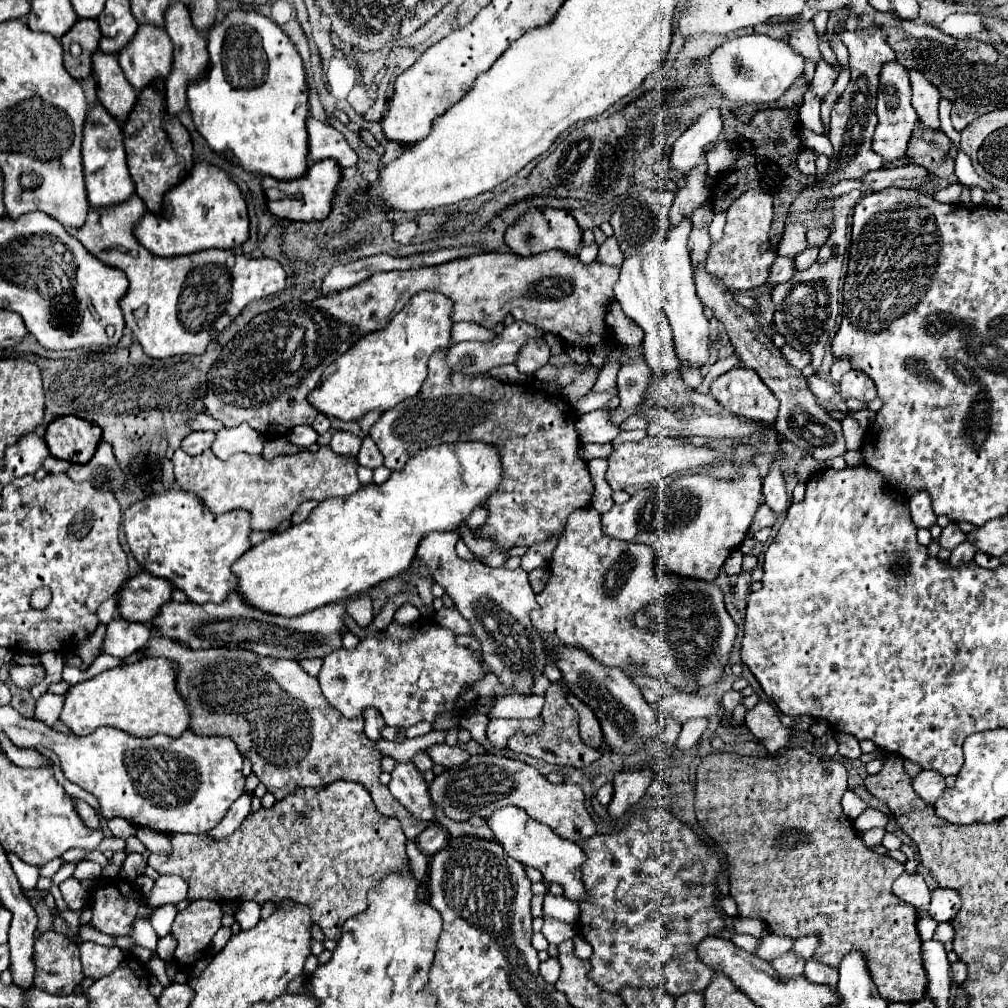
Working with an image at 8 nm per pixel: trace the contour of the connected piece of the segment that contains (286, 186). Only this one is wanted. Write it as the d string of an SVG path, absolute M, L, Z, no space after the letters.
M325 159L319 163L309 165L305 177L301 177L299 181L275 181L271 177L263 177L263 189L265 191L279 191L281 197L279 199L271 199L267 201L267 207L273 215L281 217L281 219L291 219L291 221L323 221L327 219L327 215L331 213L331 203L335 197L335 191L341 183L341 167L337 161Z

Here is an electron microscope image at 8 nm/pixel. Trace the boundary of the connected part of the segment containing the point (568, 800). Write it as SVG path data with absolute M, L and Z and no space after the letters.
M491 753L471 755L463 765L445 769L429 785L429 795L431 801L439 805L445 811L445 815L455 821L465 821L473 817L487 819L495 809L517 803L517 807L525 809L531 819L549 825L559 837L567 841L581 843L597 833L595 821L585 809L583 791L579 785L575 783L553 785L535 767L523 761L495 757Z

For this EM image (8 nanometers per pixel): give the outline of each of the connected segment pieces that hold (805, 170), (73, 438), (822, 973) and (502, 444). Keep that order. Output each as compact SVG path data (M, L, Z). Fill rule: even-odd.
M805 149L805 151L799 153L797 165L799 165L799 171L803 175L817 175L817 171L815 171L815 155L813 155L811 149Z
M59 417L49 423L45 441L51 457L69 463L87 463L101 441L101 427L79 417Z
M815 957L807 961L803 975L813 983L827 983L831 987L837 985L837 969L831 965L823 965L821 961L815 961Z
M439 351L429 359L429 373L421 391L415 397L399 403L395 409L383 413L369 435L379 445L379 451L385 457L385 467L389 467L391 471L401 469L415 451L429 445L469 439L497 445L503 459L503 481L485 503L485 507L489 509L489 519L481 525L481 537L491 535L501 543L503 549L509 549L515 545L531 547L533 543L545 541L551 535L561 535L569 513L591 503L593 483L587 463L577 455L581 443L575 431L575 417L575 409L561 397L545 395L535 387L505 383L491 377L489 373L475 377L453 373L445 363L445 351Z

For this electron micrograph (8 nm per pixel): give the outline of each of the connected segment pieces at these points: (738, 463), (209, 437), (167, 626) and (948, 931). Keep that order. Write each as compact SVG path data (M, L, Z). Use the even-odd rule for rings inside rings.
M737 443L733 449L733 465L737 469L731 479L711 475L681 475L667 487L641 489L623 505L601 515L603 533L631 543L655 547L659 567L681 577L713 581L725 559L737 551L755 519L763 501L763 479L755 465L755 449L749 443Z
M193 431L187 435L181 443L181 449L187 451L189 455L199 455L207 449L211 449L211 441L215 441L215 433L211 431Z
M229 593L227 601L221 605L215 603L177 603L169 601L161 607L153 625L159 629L159 635L187 643L191 649L207 647L229 647L229 649L247 649L259 653L259 657L279 657L279 659L315 659L325 657L341 647L343 633L347 625L343 617L347 615L349 601L331 603L301 617L279 617L273 613L263 613L261 609L251 607L241 593Z
M945 921L945 923L939 923L933 939L935 939L935 941L941 941L941 943L947 943L947 941L953 941L953 937L955 937L953 933L955 933L955 931L953 931L953 925Z

